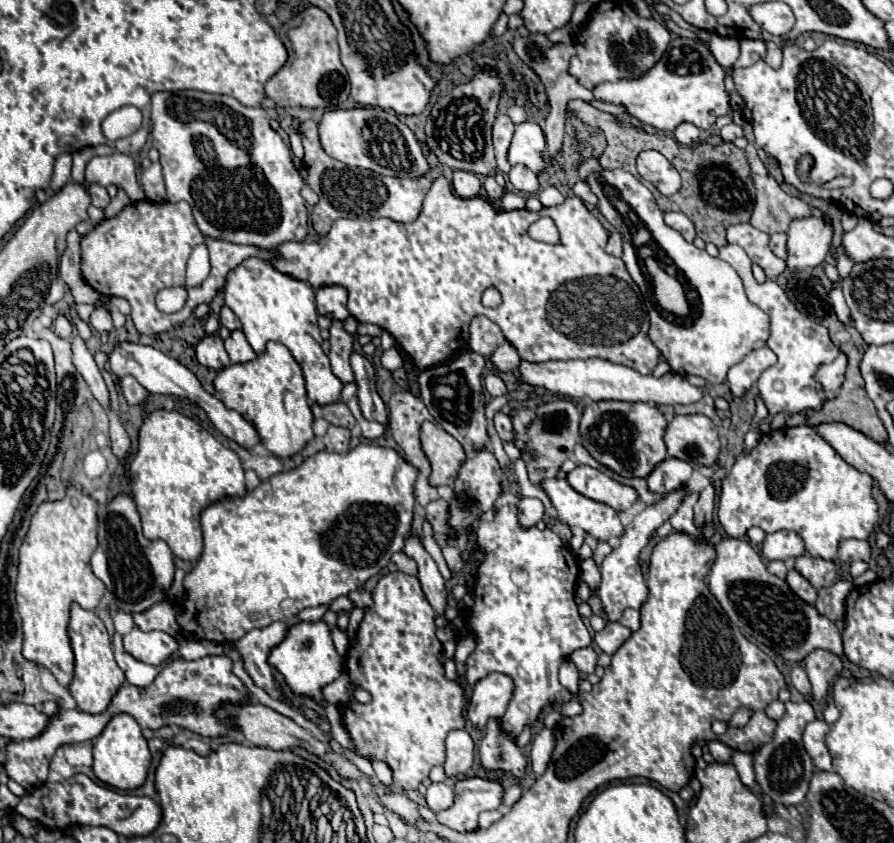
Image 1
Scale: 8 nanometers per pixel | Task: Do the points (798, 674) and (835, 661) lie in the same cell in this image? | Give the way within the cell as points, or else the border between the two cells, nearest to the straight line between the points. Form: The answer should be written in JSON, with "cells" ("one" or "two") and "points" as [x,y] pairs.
{"cells":"two","points":[[802,664],[803,667],[806,669],[807,675],[809,676],[812,685],[810,697]]}

